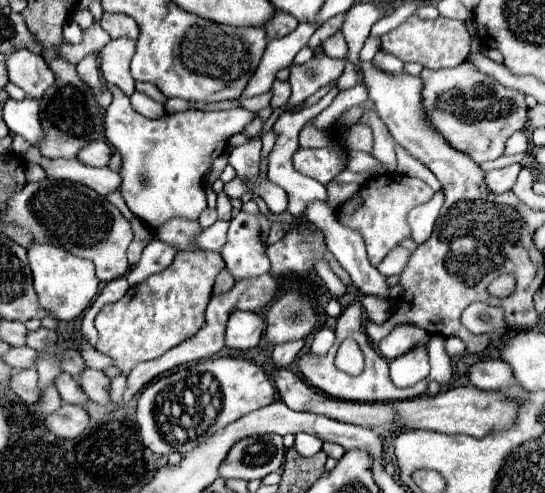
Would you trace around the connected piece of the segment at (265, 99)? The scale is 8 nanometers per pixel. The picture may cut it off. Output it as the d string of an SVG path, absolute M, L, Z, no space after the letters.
M271 90L265 92L265 94L261 94L261 96L247 98L247 100L241 98L241 106L243 106L243 108L249 108L249 110L253 110L253 112L259 112L261 108L269 106L269 100L271 100Z

